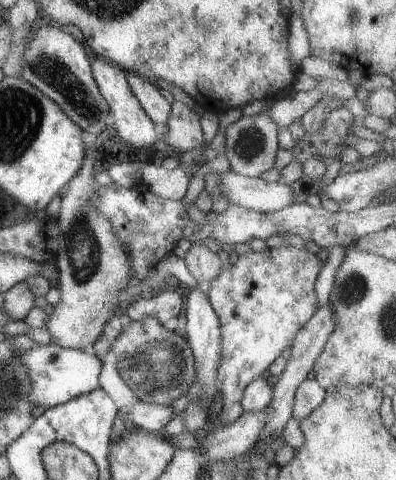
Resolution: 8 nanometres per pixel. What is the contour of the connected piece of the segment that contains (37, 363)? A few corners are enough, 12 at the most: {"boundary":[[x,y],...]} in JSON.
{"boundary":[[39,345],[20,355],[30,403],[54,407],[100,388],[103,357]]}

